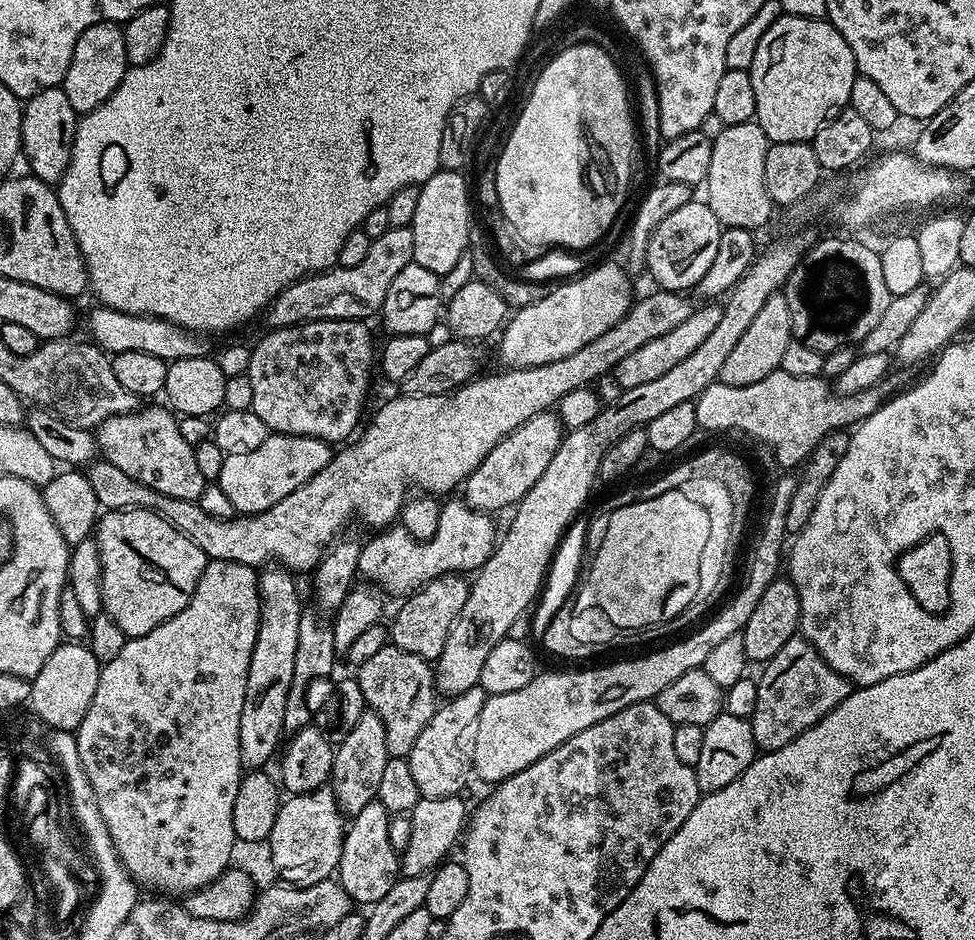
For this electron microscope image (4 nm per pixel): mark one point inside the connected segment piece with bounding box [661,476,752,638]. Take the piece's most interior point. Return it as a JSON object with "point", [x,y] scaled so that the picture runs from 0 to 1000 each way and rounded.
{"point":[747,554]}

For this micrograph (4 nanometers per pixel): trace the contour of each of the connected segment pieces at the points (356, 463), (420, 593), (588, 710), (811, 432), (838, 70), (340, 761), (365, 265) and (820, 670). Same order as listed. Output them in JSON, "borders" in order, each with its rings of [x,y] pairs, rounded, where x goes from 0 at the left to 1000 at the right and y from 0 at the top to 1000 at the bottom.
{"borders":[[[[672,309],[666,315],[661,315],[649,322],[648,329],[638,337],[634,343],[630,343],[630,347],[626,347],[626,351],[622,351],[622,355],[613,355],[613,360],[609,360],[609,364],[601,364],[601,368],[597,368],[597,372],[589,372],[589,377],[585,377],[581,381],[572,381],[572,385],[560,385],[556,389],[544,389],[543,391],[521,391],[513,394],[517,396],[505,396],[502,400],[497,398],[489,399],[487,402],[480,405],[478,409],[473,409],[467,417],[462,417],[457,421],[415,421],[406,419],[403,426],[398,426],[386,439],[382,443],[382,448],[377,451],[377,456],[373,461],[368,461],[369,468],[362,467],[356,474],[342,484],[341,490],[334,496],[330,496],[330,500],[326,500],[326,504],[322,504],[322,509],[318,509],[318,513],[310,513],[310,517],[306,517],[306,521],[302,521],[302,526],[293,526],[293,530],[289,530],[289,534],[281,534],[281,538],[277,538],[277,543],[266,545],[259,549],[251,549],[243,547],[237,551],[224,551],[211,547],[207,543],[204,534],[199,532],[188,532],[187,530],[170,530],[170,526],[162,526],[162,521],[154,521],[154,517],[146,517],[146,513],[142,513],[137,509],[133,509],[133,504],[121,500],[121,496],[117,496],[117,491],[99,487],[89,495],[88,505],[92,513],[92,518],[96,521],[96,527],[101,529],[104,541],[120,545],[126,540],[152,540],[156,545],[160,545],[166,551],[170,551],[170,555],[174,555],[174,560],[178,560],[187,568],[191,568],[191,572],[195,572],[195,577],[199,577],[199,581],[203,581],[214,596],[231,596],[232,598],[244,598],[245,600],[257,600],[259,602],[271,602],[276,598],[282,598],[284,601],[290,602],[301,610],[309,611],[308,609],[319,610],[327,600],[332,588],[336,586],[338,580],[350,569],[349,566],[357,556],[360,555],[361,549],[369,548],[369,553],[373,557],[378,557],[382,564],[393,564],[407,556],[408,550],[411,548],[413,538],[417,535],[419,529],[427,526],[450,526],[449,523],[459,523],[455,526],[464,526],[464,523],[473,518],[476,512],[479,511],[482,504],[486,504],[486,500],[490,500],[490,496],[494,491],[494,487],[498,487],[498,483],[503,483],[503,479],[507,479],[507,474],[511,474],[511,470],[515,470],[515,466],[519,466],[519,462],[523,462],[527,457],[531,457],[531,453],[535,453],[535,449],[539,449],[544,445],[548,445],[548,440],[556,440],[557,438],[569,435],[574,429],[575,423],[581,419],[585,419],[585,415],[593,415],[610,410],[612,402],[623,400],[633,389],[634,385],[638,385],[638,381],[643,381],[646,377],[650,377],[650,372],[655,372],[656,369],[663,368],[663,364],[667,364],[667,360],[675,360],[678,355],[687,355],[687,351],[691,351],[691,347],[696,347],[697,344],[704,343],[704,338],[708,338],[712,331],[712,323],[705,319],[705,314],[695,311],[686,311],[684,309]]],[[[461,611],[445,615],[423,631],[411,641],[414,644],[407,649],[406,656],[400,663],[401,684],[421,696],[429,696],[437,703],[446,704],[453,696],[453,687],[457,687],[466,657],[470,657],[474,645],[478,645],[481,624],[481,618],[475,612]]],[[[804,504],[797,513],[796,520],[792,523],[792,533],[788,536],[788,550],[779,562],[779,571],[771,579],[763,618],[760,619],[755,635],[735,655],[727,654],[713,670],[690,680],[685,683],[690,685],[685,685],[674,694],[665,694],[649,702],[632,702],[616,711],[599,711],[596,715],[555,714],[533,734],[502,739],[494,751],[492,783],[486,794],[484,816],[487,824],[492,824],[501,836],[508,836],[539,819],[539,815],[552,811],[552,806],[576,794],[576,789],[593,781],[593,777],[601,777],[601,772],[609,772],[609,768],[617,768],[617,764],[626,764],[626,760],[634,760],[634,755],[642,755],[642,751],[647,749],[672,746],[674,738],[683,734],[687,726],[699,721],[699,717],[708,713],[721,711],[724,699],[728,697],[728,691],[732,691],[732,687],[737,687],[742,681],[749,679],[749,674],[762,672],[765,662],[769,662],[769,653],[777,646],[786,623],[790,623],[790,619],[801,612],[802,584],[805,582],[804,570],[806,571],[804,548],[806,543],[810,543],[810,530],[814,530],[816,513],[817,507],[812,504]]],[[[797,394],[786,398],[782,406],[769,406],[769,411],[729,409],[720,415],[712,429],[714,450],[721,459],[723,455],[726,460],[764,460],[792,477],[804,500],[816,500],[828,490],[847,462],[887,447],[896,433],[892,422],[890,417],[861,420],[844,399],[818,402]]],[[[801,15],[782,36],[782,45],[777,45],[777,53],[773,57],[773,66],[767,73],[773,87],[774,130],[785,139],[789,151],[832,151],[835,143],[850,126],[863,118],[872,104],[872,91],[876,91],[879,83],[878,67],[872,49],[868,49],[868,40],[859,36],[859,32],[848,20],[833,20]]],[[[375,755],[371,764],[367,764],[363,777],[359,777],[359,781],[355,781],[352,787],[344,793],[341,802],[338,837],[354,869],[365,868],[371,857],[386,850],[388,835],[399,807],[396,798],[396,772],[392,772],[392,764],[388,764],[386,757]]],[[[422,241],[398,243],[392,253],[382,256],[379,266],[367,283],[342,283],[322,289],[293,304],[273,329],[276,350],[296,349],[319,340],[372,340],[385,337],[396,321],[404,295],[423,280],[425,249]]],[[[824,676],[812,678],[794,700],[783,707],[784,716],[777,719],[777,751],[773,751],[771,780],[776,797],[793,800],[818,785],[827,777],[831,777],[855,751],[859,751],[869,743],[872,726],[864,717],[859,717],[839,696],[839,691]]]]}

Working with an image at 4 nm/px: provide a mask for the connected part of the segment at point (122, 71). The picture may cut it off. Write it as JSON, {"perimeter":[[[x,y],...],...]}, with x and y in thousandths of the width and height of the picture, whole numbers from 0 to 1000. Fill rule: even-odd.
{"perimeter":[[[106,21],[88,32],[80,40],[80,49],[76,49],[76,62],[72,62],[72,70],[68,74],[68,83],[64,90],[68,104],[72,104],[72,113],[80,121],[94,119],[125,87],[125,83],[132,74],[131,63],[129,62],[129,40],[127,31],[122,24],[114,21]]]}

